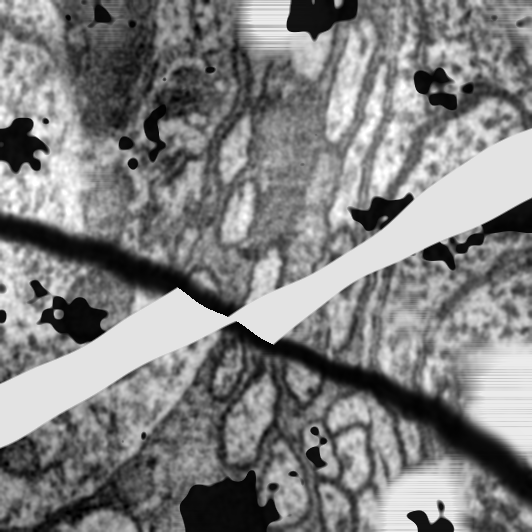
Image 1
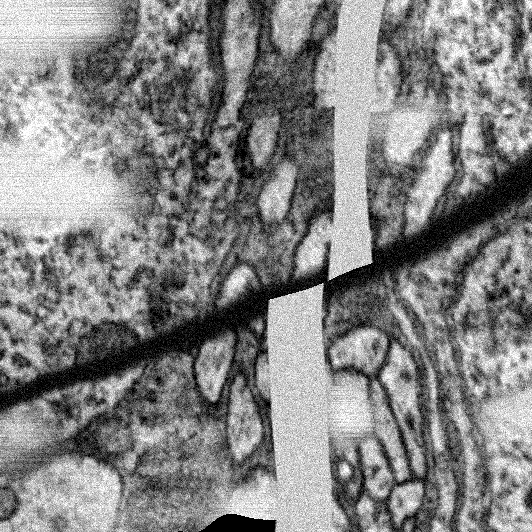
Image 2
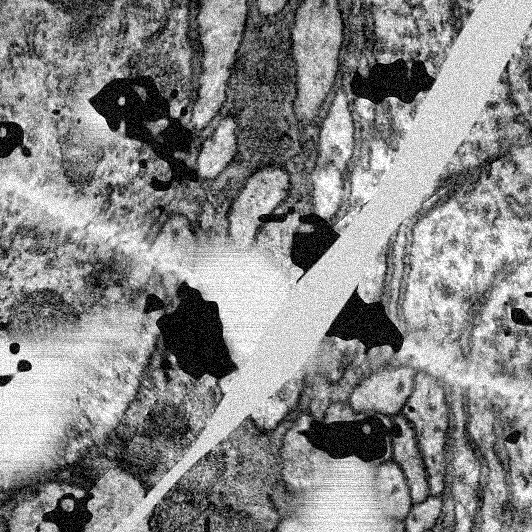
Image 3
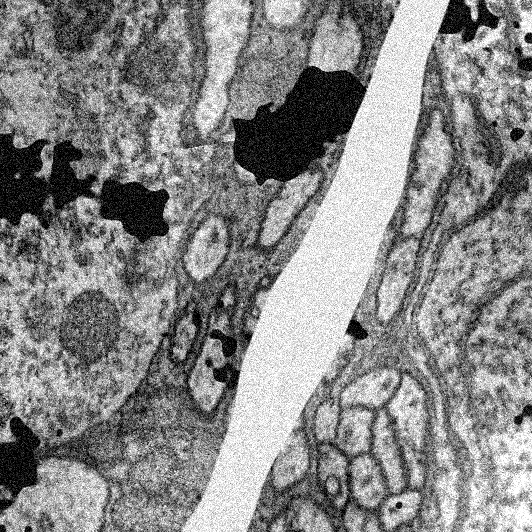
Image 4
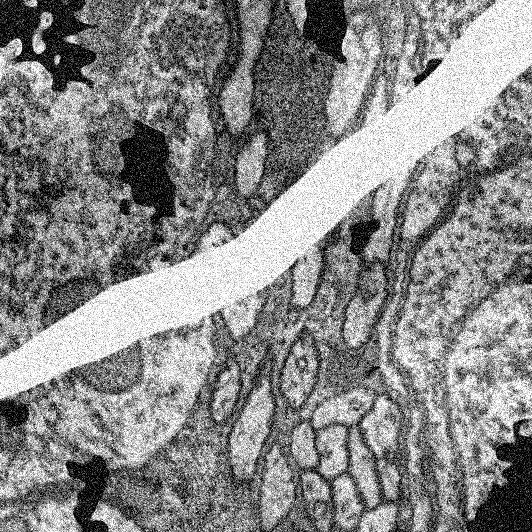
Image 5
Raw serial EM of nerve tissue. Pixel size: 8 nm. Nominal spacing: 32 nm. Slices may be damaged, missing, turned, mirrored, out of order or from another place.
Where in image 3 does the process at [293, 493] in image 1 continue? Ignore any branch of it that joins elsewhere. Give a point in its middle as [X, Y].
[305, 464]

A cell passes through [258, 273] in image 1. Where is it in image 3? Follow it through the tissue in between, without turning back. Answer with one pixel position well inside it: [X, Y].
[266, 191]

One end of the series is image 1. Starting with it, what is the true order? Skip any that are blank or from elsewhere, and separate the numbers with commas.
1, 5, 2, 4, 3

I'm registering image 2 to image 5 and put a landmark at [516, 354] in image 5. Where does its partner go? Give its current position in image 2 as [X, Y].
[521, 308]

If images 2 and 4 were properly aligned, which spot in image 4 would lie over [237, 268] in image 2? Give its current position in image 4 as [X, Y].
[206, 223]

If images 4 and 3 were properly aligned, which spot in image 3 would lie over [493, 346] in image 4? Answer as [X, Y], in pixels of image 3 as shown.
[495, 347]

